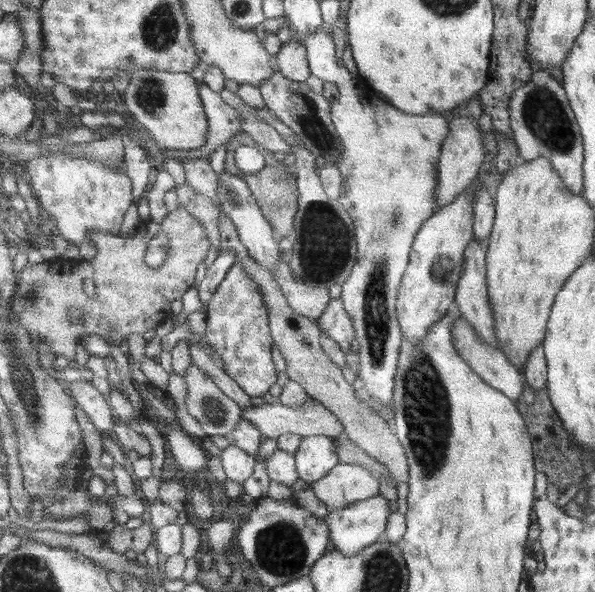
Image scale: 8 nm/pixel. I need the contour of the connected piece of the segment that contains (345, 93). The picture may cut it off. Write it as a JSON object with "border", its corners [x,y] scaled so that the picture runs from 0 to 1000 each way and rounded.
{"border":[[[538,44],[508,69],[518,84],[524,125],[541,137],[560,139],[570,152],[566,172],[560,172],[558,204],[576,238],[578,255],[565,282],[576,296],[576,329],[570,336],[590,365],[598,387],[602,439],[590,466],[576,480],[573,503],[582,525],[595,541],[600,561],[598,593],[605,605],[605,635],[612,657],[645,682],[662,682],[671,600],[676,595],[677,569],[669,539],[669,493],[682,465],[697,402],[714,373],[734,353],[731,316],[734,316],[734,274],[748,240],[755,209],[734,189],[701,196],[681,193],[672,182],[657,179],[630,155],[608,128],[593,128],[578,110],[566,103],[563,71],[555,56]]]}

